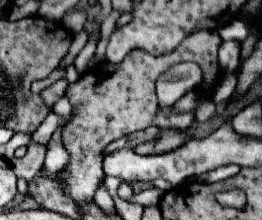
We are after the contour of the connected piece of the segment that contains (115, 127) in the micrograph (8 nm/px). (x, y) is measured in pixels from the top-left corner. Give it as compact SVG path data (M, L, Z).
M204 29L204 33L196 33L196 37L188 37L176 53L164 55L164 57L152 57L150 53L142 53L140 49L126 55L122 63L102 63L98 67L98 75L94 81L94 69L88 69L76 83L70 83L66 89L66 99L74 107L74 117L68 125L62 129L62 143L68 151L70 159L62 173L58 175L58 183L64 191L68 191L68 197L72 197L74 203L90 203L94 199L96 189L100 187L100 181L104 179L102 173L102 149L134 131L146 129L150 125L158 125L162 129L186 129L194 121L194 113L180 113L174 115L172 109L160 109L156 99L156 79L168 71L168 67L182 63L182 61L194 61L204 71L204 81L200 89L204 93L212 93L214 85L222 77L222 71L218 67L218 47L222 39L216 31Z

